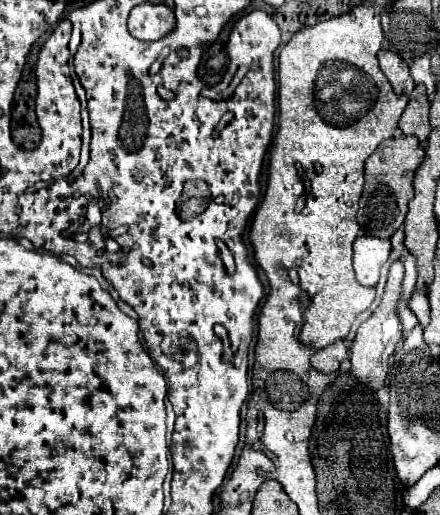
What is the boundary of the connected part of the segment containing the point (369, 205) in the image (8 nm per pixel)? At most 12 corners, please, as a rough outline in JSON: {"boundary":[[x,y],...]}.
{"boundary":[[388,138],[366,160],[356,220],[390,238],[424,160],[416,138]]}

